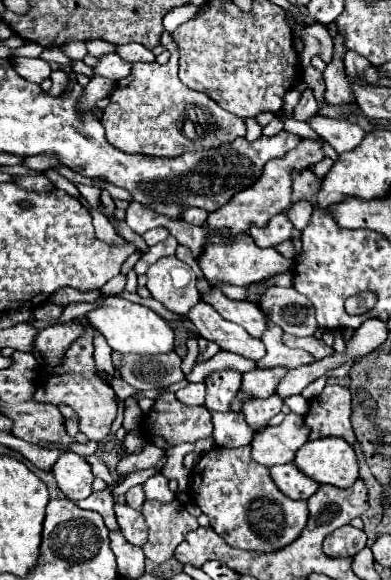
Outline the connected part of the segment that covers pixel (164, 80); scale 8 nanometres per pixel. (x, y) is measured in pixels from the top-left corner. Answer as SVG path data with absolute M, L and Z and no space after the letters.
M165 31L161 35L160 43L171 54L165 65L159 65L155 61L153 63L135 63L131 75L125 77L123 81L115 83L115 91L109 97L111 103L105 107L103 117L101 117L101 125L105 127L107 143L123 149L125 153L143 153L143 155L153 155L153 157L179 157L187 151L209 151L223 143L235 141L235 137L245 137L245 121L241 117L231 115L229 111L215 105L215 101L211 101L207 95L203 95L199 91L191 91L179 81L179 77L177 77L179 47L175 45L169 32Z

